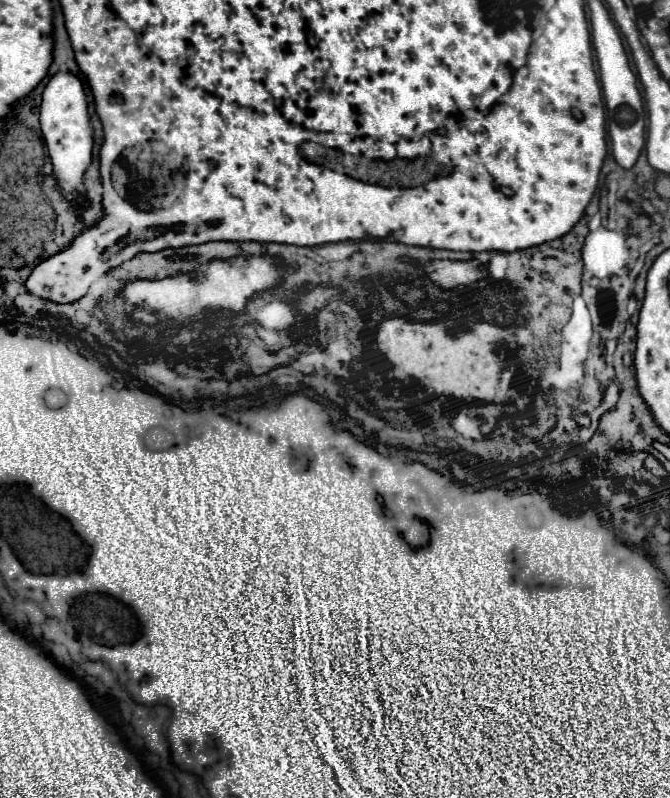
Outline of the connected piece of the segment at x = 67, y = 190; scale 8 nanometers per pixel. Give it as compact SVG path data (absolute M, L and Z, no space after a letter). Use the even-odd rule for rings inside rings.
M57 73L51 77L51 81L47 83L45 91L43 91L43 103L41 103L41 131L43 131L43 139L47 143L47 149L49 149L49 157L51 157L51 163L53 163L53 171L57 175L57 181L59 181L59 189L63 191L63 195L69 199L69 201L79 201L79 203L85 203L79 195L77 195L77 189L81 185L81 177L87 169L87 165L91 163L91 147L93 147L93 139L91 139L91 127L89 127L89 115L87 115L87 93L83 89L83 83L71 75L71 73Z

